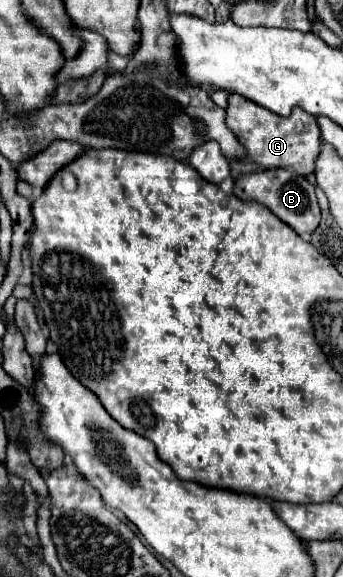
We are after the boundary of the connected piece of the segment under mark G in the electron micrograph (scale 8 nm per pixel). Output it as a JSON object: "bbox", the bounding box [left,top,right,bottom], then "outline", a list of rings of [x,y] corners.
{"bbox":[227,95,321,177],"outline":[[[229,95],[227,127],[247,149],[247,155],[255,163],[263,165],[265,169],[293,167],[293,171],[303,177],[315,171],[315,159],[321,153],[321,129],[317,125],[315,115],[309,115],[307,111],[301,111],[301,109],[293,109],[289,117],[281,117],[281,115],[273,115],[273,111],[241,95]]]}

